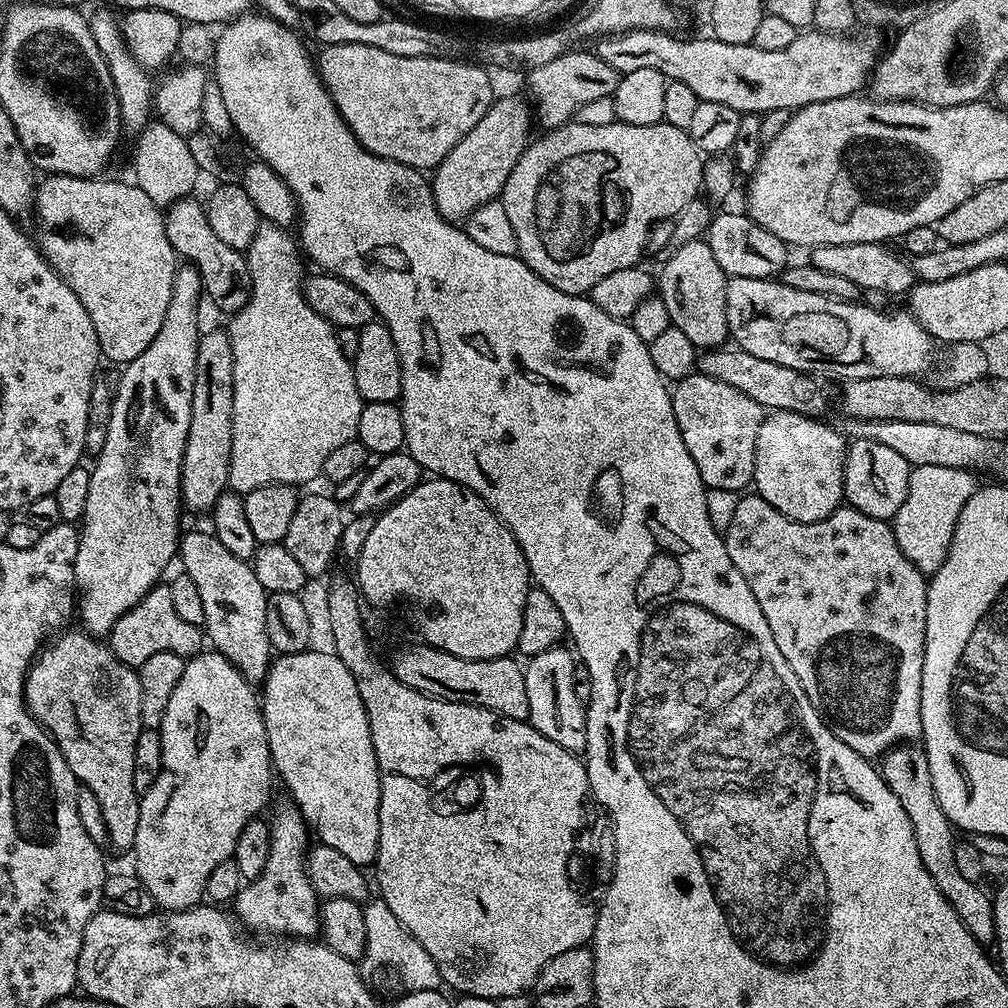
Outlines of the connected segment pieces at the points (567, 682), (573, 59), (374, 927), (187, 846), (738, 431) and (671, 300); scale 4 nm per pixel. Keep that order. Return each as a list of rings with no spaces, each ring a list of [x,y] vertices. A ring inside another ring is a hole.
[[[557,646],[531,657],[523,665],[526,678],[526,699],[530,701],[527,721],[538,734],[558,742],[568,752],[583,753],[586,746],[585,701],[574,694],[574,666],[577,661],[567,647]]]
[[[595,51],[563,52],[554,62],[546,62],[546,66],[538,66],[527,73],[528,92],[532,95],[531,103],[534,105],[534,120],[541,129],[551,130],[560,128],[575,117],[576,112],[586,106],[586,102],[594,102],[598,98],[606,98],[615,92],[621,73],[598,58]]]
[[[379,898],[371,899],[363,909],[363,918],[366,925],[366,950],[360,961],[361,969],[367,972],[367,970],[380,967],[394,968],[405,991],[439,991],[443,985],[443,980],[441,972],[438,970],[438,964],[423,949],[422,944],[402,926],[402,922],[391,913],[384,900]]]
[[[204,650],[185,663],[182,678],[178,682],[174,694],[170,694],[170,706],[166,706],[166,714],[158,729],[162,738],[162,766],[164,768],[158,774],[158,778],[154,778],[154,786],[150,786],[150,790],[143,792],[140,797],[138,834],[136,835],[136,847],[134,849],[134,855],[136,855],[135,875],[139,876],[140,881],[146,886],[146,890],[150,890],[154,902],[161,909],[169,912],[181,912],[187,908],[197,907],[205,899],[206,878],[210,878],[210,874],[214,871],[214,866],[218,866],[218,862],[226,862],[232,859],[234,846],[238,842],[238,834],[242,834],[242,826],[246,826],[246,822],[257,819],[263,813],[260,811],[267,806],[268,799],[272,796],[274,769],[270,746],[266,738],[264,710],[257,689],[255,692],[252,688],[255,688],[253,681],[246,679],[221,652]]]
[[[698,370],[675,381],[670,391],[674,422],[678,422],[682,442],[686,442],[698,474],[702,474],[705,488],[743,493],[747,489],[744,487],[753,483],[758,430],[766,409],[758,406],[754,398],[742,394],[742,390],[734,390],[734,386],[726,386],[726,382],[718,382],[718,378],[710,378]]]
[[[707,239],[686,242],[674,258],[663,261],[660,276],[658,272],[658,296],[668,311],[671,327],[682,330],[697,350],[719,348],[729,339],[726,322],[726,286],[729,277],[710,251]]]

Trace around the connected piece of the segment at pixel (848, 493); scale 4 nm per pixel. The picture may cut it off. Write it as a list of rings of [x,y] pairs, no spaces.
[[[852,440],[848,444],[848,458],[844,467],[844,499],[847,507],[856,508],[862,514],[870,518],[891,521],[898,514],[898,506],[906,502],[906,490],[910,482],[912,468],[890,446],[882,446],[882,442],[870,442],[869,440]]]

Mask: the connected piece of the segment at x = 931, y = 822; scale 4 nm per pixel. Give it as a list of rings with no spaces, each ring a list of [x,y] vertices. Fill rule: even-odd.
[[[905,742],[887,752],[882,757],[882,775],[890,786],[894,798],[902,802],[902,810],[906,810],[906,818],[910,818],[910,826],[914,826],[914,842],[918,842],[918,854],[922,854],[922,866],[926,866],[926,874],[934,878],[938,890],[942,890],[942,898],[954,906],[958,918],[966,926],[966,930],[979,944],[988,946],[996,939],[994,926],[994,906],[992,896],[984,893],[979,883],[962,878],[955,861],[957,837],[951,822],[942,814],[942,806],[934,794],[934,782],[930,778],[930,766],[923,747],[913,746]]]

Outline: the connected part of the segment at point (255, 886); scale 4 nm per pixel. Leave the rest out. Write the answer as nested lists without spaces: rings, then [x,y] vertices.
[[[295,806],[280,808],[276,812],[276,817],[271,817],[270,827],[270,858],[266,858],[266,870],[258,874],[254,881],[245,883],[234,901],[234,916],[237,921],[249,933],[273,932],[276,938],[312,938],[320,930],[320,910],[321,901],[316,895],[314,886],[308,880],[308,870],[306,867],[306,853],[310,847],[310,827],[300,809]]]

